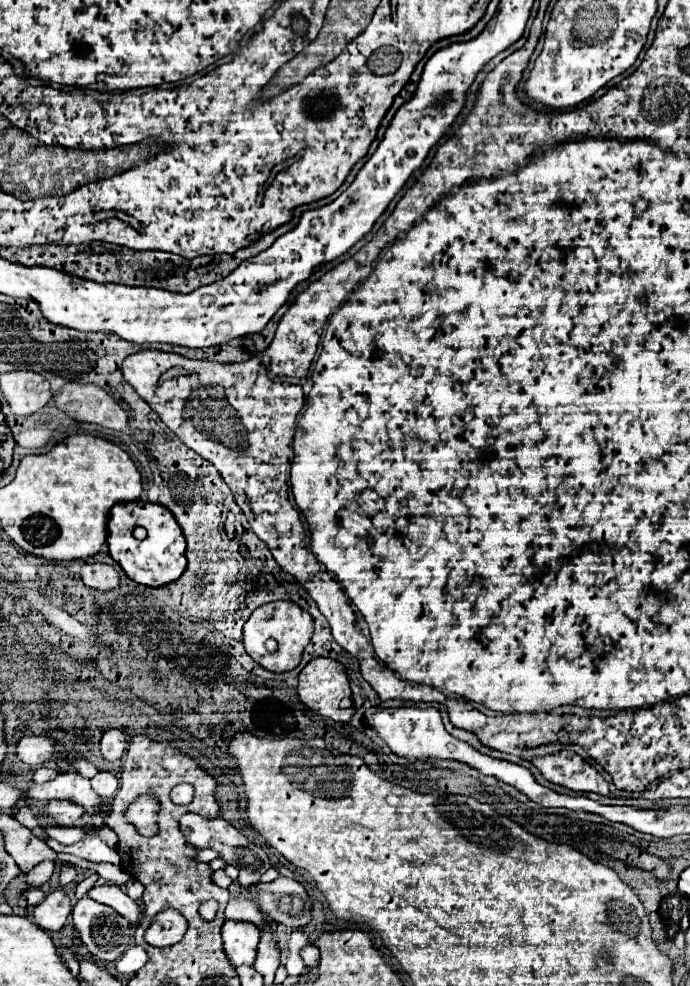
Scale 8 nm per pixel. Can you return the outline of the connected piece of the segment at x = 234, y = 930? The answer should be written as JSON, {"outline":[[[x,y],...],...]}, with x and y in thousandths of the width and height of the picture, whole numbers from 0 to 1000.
{"outline":[[[326,934],[326,938],[320,940],[320,948],[326,969],[338,981],[370,977],[378,944],[367,936]]]}

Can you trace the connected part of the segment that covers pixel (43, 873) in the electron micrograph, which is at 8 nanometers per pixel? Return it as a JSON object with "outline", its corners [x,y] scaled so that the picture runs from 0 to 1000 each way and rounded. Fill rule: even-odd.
{"outline":[[[59,873],[51,881],[45,881],[45,883],[39,885],[39,898],[45,898],[45,900],[59,900],[59,898],[65,898],[65,896],[71,894],[80,877],[83,877],[80,873]]]}

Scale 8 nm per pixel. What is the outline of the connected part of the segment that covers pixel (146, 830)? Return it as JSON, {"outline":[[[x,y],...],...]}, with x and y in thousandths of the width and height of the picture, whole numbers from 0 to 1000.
{"outline":[[[222,806],[201,808],[184,820],[184,831],[201,841],[201,845],[219,847],[228,845],[228,823],[230,823],[230,812]]]}

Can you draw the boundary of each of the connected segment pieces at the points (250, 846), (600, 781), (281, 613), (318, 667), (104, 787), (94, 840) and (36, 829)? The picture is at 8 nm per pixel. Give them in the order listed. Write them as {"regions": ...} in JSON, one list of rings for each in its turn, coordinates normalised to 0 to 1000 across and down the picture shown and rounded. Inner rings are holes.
{"regions":[[[[268,825],[259,833],[262,837],[262,845],[268,847],[268,851],[283,859],[283,861],[309,861],[317,865],[320,871],[326,871],[332,877],[341,877],[346,881],[346,896],[352,900],[358,898],[370,898],[375,896],[375,889],[393,879],[390,877],[390,869],[387,865],[370,857],[367,853],[361,853],[352,845],[346,845],[335,835],[329,835],[323,829],[314,829],[314,831],[300,831],[300,829],[291,829],[286,825]]],[[[807,762],[787,768],[775,768],[775,778],[799,794],[816,796],[830,802],[859,802],[883,806],[883,792],[833,762]]],[[[399,610],[399,612],[387,612],[364,622],[364,626],[358,628],[358,632],[352,636],[352,654],[355,654],[358,662],[378,676],[384,676],[387,681],[396,681],[396,683],[413,683],[433,674],[436,662],[445,656],[451,644],[454,644],[454,628],[445,620],[439,620],[433,614],[428,614],[422,610]],[[390,646],[404,650],[404,660],[390,662],[384,658],[384,650]]],[[[459,666],[454,670],[448,670],[439,681],[433,683],[433,695],[430,695],[430,705],[433,709],[459,725],[465,727],[477,727],[483,731],[506,731],[512,721],[506,715],[509,709],[509,699],[506,699],[506,691],[503,691],[503,683],[500,676],[477,666]]],[[[143,782],[135,790],[132,790],[132,796],[135,796],[135,802],[149,808],[149,810],[161,810],[170,800],[172,800],[172,792],[164,784],[152,784],[152,782]]],[[[126,847],[120,853],[109,855],[109,857],[88,857],[77,851],[71,851],[71,859],[80,863],[91,863],[91,865],[103,865],[109,869],[126,871],[132,875],[164,875],[164,877],[175,877],[175,869],[167,861],[161,861],[155,855],[149,855],[143,849],[138,847]]],[[[33,814],[33,816],[28,818],[28,823],[25,823],[22,831],[25,831],[30,837],[36,837],[39,841],[45,841],[54,849],[65,851],[65,845],[59,843],[59,837],[57,837],[57,833],[51,831],[51,827],[48,827],[48,823],[45,823],[45,816],[42,816],[42,814]]]]}

